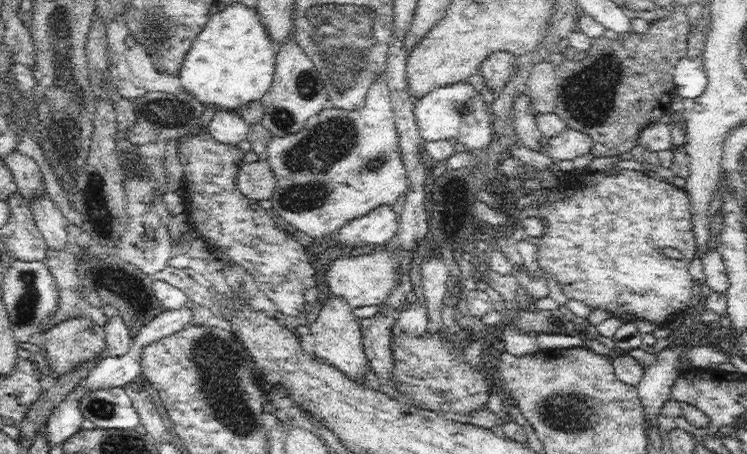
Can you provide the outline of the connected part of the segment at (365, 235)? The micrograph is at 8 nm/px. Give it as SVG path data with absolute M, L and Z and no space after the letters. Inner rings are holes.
M384 204L365 216L346 222L333 237L339 243L350 246L388 243L397 234L396 216L393 206Z

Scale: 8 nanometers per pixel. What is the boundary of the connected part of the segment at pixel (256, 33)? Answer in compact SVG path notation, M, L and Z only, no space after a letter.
M240 2L221 6L196 35L182 62L179 80L196 100L216 108L233 110L261 100L270 90L277 64L278 49L266 33L256 9Z

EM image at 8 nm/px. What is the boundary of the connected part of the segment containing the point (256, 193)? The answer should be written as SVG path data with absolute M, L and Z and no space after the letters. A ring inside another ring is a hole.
M265 160L243 163L236 174L236 184L244 196L256 201L270 199L275 193L276 177Z

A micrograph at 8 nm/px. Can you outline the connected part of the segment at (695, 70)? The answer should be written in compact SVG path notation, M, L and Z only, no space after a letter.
M702 57L681 58L674 68L675 94L683 99L695 99L704 92L708 78L703 68Z

